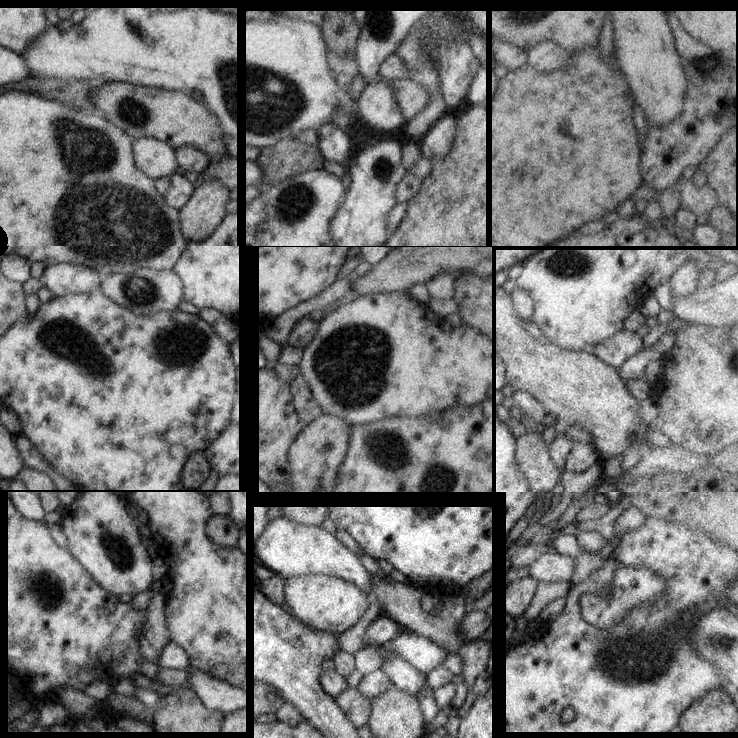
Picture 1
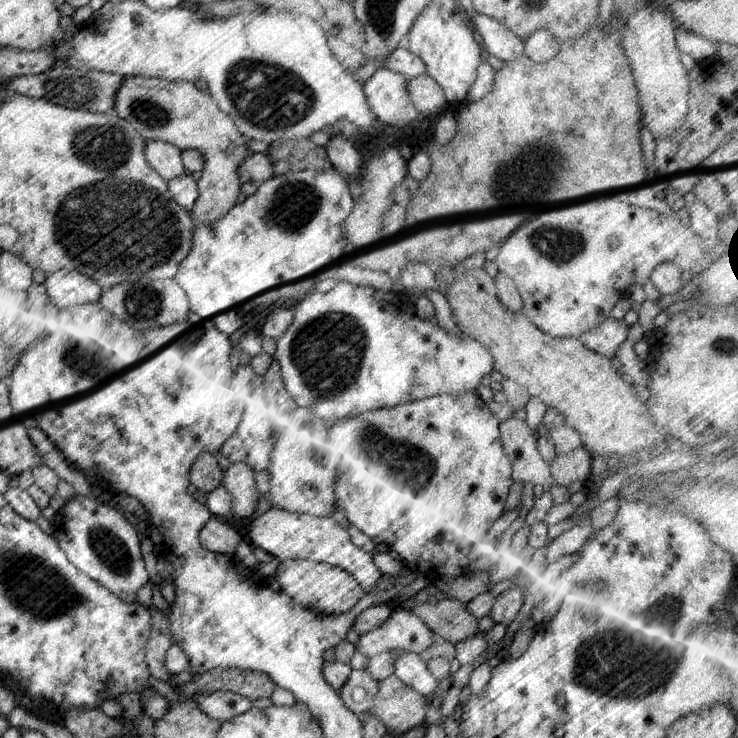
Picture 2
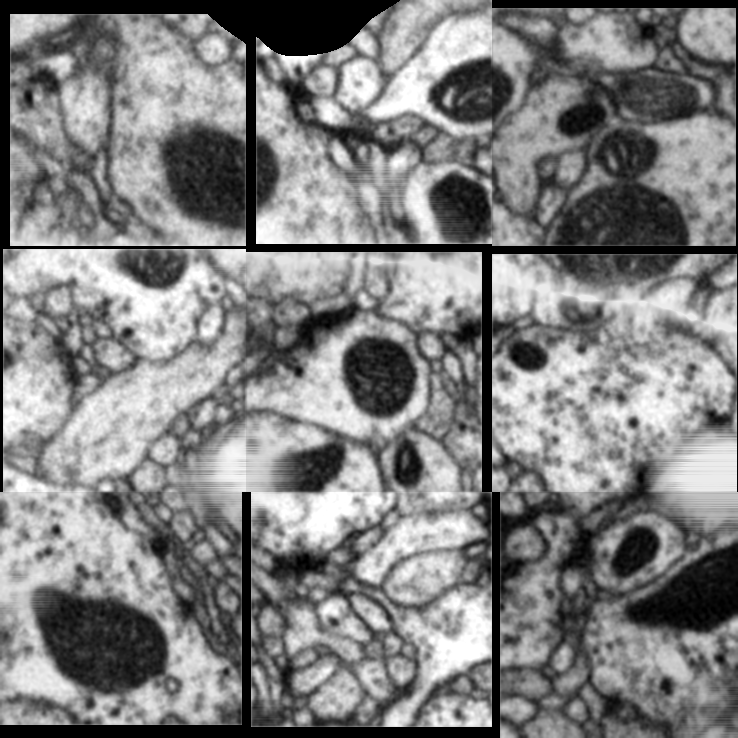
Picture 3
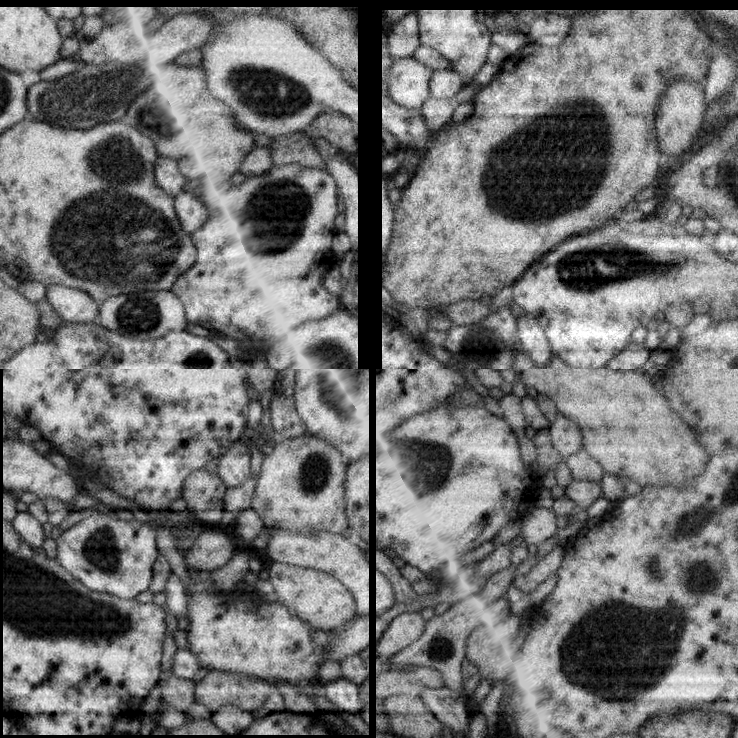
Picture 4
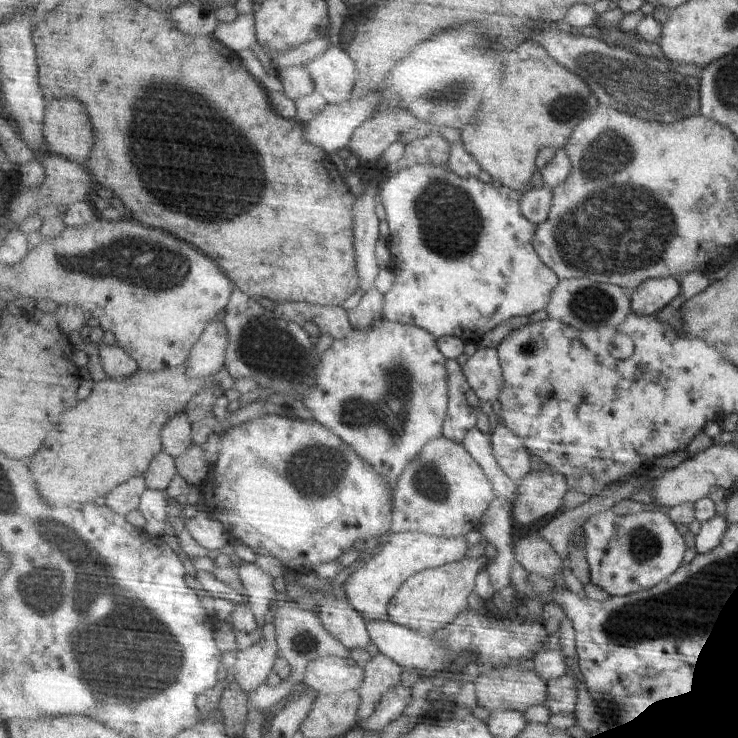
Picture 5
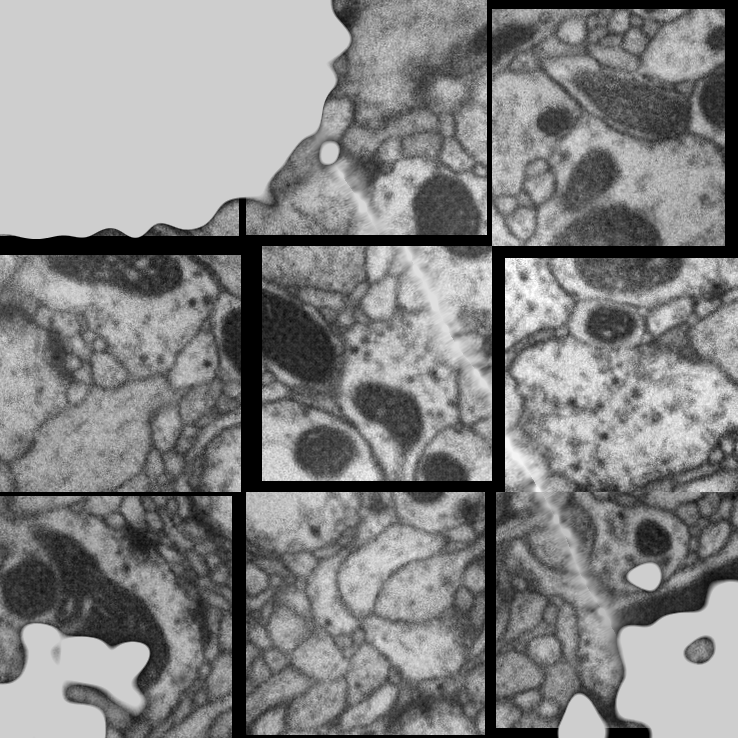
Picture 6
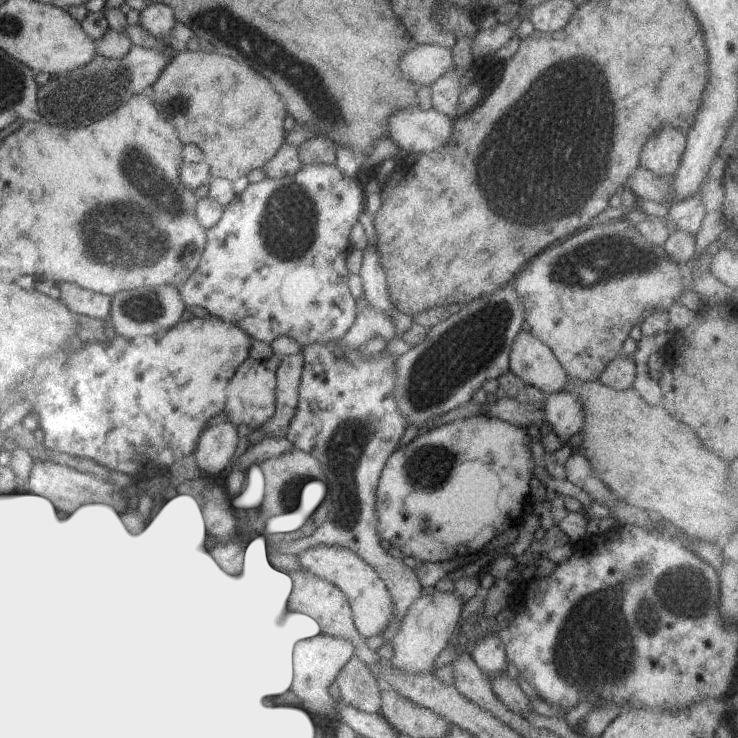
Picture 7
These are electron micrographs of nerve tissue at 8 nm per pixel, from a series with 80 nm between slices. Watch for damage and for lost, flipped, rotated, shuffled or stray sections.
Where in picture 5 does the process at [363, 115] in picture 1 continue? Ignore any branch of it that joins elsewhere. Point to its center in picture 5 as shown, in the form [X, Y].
[332, 74]

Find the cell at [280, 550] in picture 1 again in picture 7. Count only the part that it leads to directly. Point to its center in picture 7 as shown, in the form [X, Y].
[372, 607]

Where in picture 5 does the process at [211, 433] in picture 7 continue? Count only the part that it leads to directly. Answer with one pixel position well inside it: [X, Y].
[514, 459]

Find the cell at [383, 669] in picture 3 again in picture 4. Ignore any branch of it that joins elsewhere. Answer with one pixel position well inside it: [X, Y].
[391, 683]

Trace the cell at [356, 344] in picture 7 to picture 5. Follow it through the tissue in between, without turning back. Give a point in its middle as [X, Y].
[362, 316]

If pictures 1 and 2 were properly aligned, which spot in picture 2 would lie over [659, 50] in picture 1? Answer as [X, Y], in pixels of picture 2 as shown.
[659, 48]

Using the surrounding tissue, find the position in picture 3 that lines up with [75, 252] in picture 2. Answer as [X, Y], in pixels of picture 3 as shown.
[664, 258]

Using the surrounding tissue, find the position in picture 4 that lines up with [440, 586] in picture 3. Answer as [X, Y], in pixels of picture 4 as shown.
[300, 601]

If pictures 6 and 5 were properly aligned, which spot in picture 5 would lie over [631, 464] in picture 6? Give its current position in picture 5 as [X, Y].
[615, 446]

